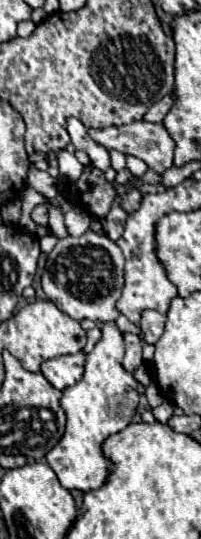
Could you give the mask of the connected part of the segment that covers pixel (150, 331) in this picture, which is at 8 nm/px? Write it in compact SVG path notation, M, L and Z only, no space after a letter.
M145 311L139 323L141 331L143 331L143 341L155 345L159 341L159 337L163 335L163 327L165 327L165 315L157 313L157 311Z

